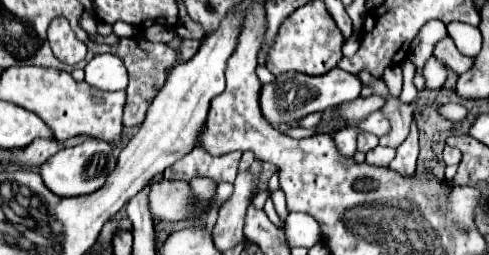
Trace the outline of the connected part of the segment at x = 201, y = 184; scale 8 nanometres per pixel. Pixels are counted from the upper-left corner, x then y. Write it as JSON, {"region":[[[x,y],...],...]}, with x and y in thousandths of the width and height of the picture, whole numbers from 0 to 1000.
{"region":[[[395,698],[391,714],[391,737],[399,753],[399,769],[407,784],[427,784],[440,769],[440,722],[431,706],[419,706],[419,698]]]}

